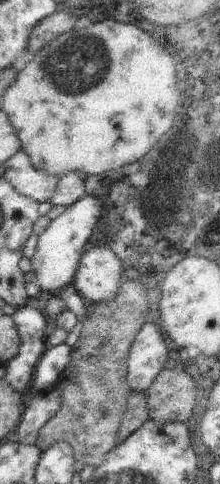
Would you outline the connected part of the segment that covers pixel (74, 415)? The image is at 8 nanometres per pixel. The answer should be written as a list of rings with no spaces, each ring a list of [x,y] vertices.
[[[137,280],[123,282],[117,291],[117,296],[112,301],[100,302],[91,307],[91,312],[86,317],[80,337],[72,346],[72,356],[75,359],[75,372],[69,378],[62,377],[60,387],[62,403],[57,414],[45,423],[39,431],[36,445],[46,451],[56,442],[68,442],[74,450],[74,459],[97,468],[105,462],[109,451],[119,443],[119,432],[123,413],[126,411],[131,390],[128,385],[128,354],[141,327],[147,322],[151,311],[147,301],[147,288]]]

